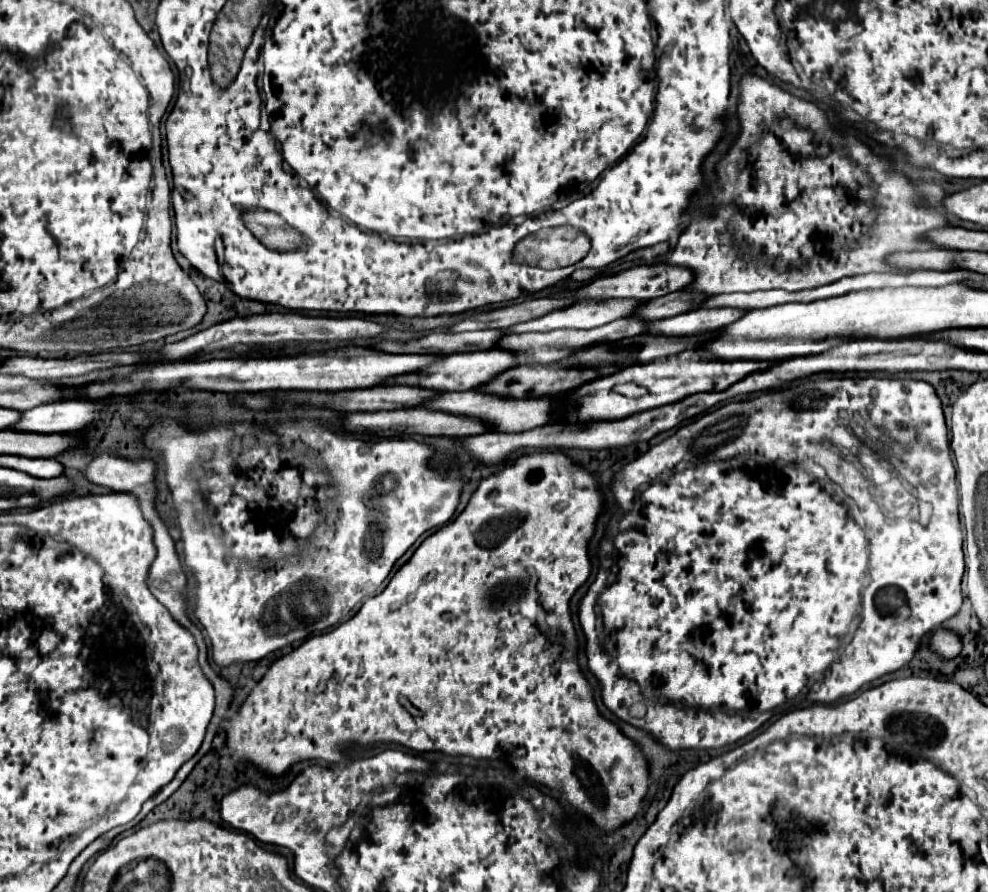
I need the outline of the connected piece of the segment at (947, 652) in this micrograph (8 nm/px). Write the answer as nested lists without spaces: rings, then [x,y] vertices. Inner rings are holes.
[[[937,628],[937,630],[933,630],[933,634],[929,638],[929,650],[935,652],[937,656],[945,658],[945,660],[953,660],[961,654],[963,642],[955,630]]]

